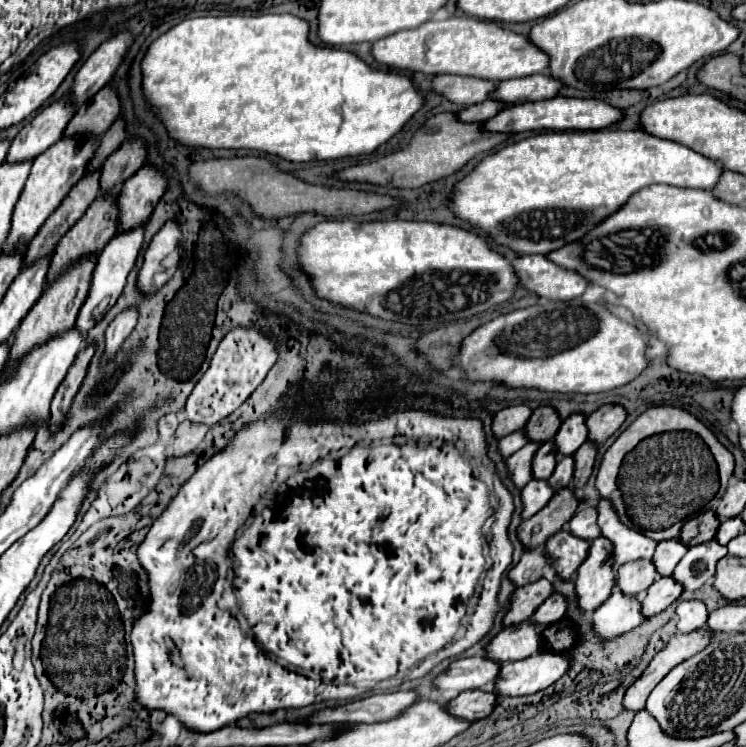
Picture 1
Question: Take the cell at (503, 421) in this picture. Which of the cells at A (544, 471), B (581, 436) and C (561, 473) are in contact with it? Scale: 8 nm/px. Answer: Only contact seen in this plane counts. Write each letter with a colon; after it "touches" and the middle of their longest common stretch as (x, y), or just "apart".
A: apart
B: apart
C: apart

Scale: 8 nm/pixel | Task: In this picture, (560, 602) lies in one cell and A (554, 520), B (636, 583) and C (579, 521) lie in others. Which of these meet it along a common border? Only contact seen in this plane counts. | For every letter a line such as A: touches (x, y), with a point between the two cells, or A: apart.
A: apart
B: apart
C: apart

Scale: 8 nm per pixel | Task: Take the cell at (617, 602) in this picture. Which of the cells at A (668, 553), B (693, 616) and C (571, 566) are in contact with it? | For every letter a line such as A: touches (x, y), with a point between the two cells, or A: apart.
A: apart
B: apart
C: apart

